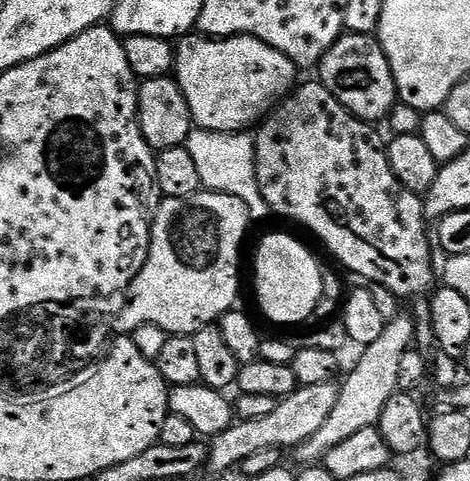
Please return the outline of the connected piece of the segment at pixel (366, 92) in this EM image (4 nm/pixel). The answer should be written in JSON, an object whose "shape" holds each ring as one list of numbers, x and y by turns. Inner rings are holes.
{"shape":[[348,33,338,37,317,66,318,80,354,117,372,123,386,122,397,104,395,80,378,36]]}

